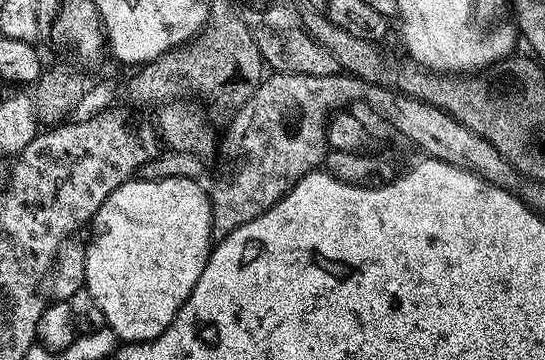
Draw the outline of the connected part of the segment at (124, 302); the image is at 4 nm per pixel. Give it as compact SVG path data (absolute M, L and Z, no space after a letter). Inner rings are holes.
M174 177L173 179L161 179L160 181L141 181L132 179L126 181L121 187L117 187L117 191L113 191L113 195L109 195L109 199L105 199L105 203L101 203L101 207L95 212L94 217L89 222L89 230L91 229L91 242L86 242L85 248L85 279L83 280L85 288L89 291L89 295L96 301L97 306L101 307L102 314L107 320L106 328L115 332L120 342L138 343L141 341L152 341L161 336L173 323L173 319L177 315L177 311L181 311L181 307L185 303L185 299L189 299L189 295L193 291L193 287L197 287L197 279L201 279L201 271L205 271L205 263L208 255L211 254L213 248L213 238L211 236L211 199L208 190L199 186L200 182L196 179L185 179L184 177Z

